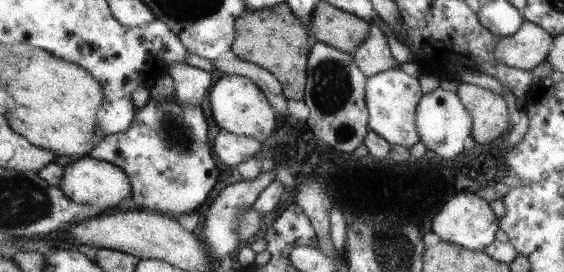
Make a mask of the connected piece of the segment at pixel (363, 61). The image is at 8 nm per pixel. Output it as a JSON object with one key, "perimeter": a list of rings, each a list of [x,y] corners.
{"perimeter":[[[373,22],[371,30],[368,31],[368,39],[364,39],[364,43],[356,49],[353,58],[358,69],[363,71],[366,77],[394,69],[399,65],[390,53],[388,39],[382,27]]]}

